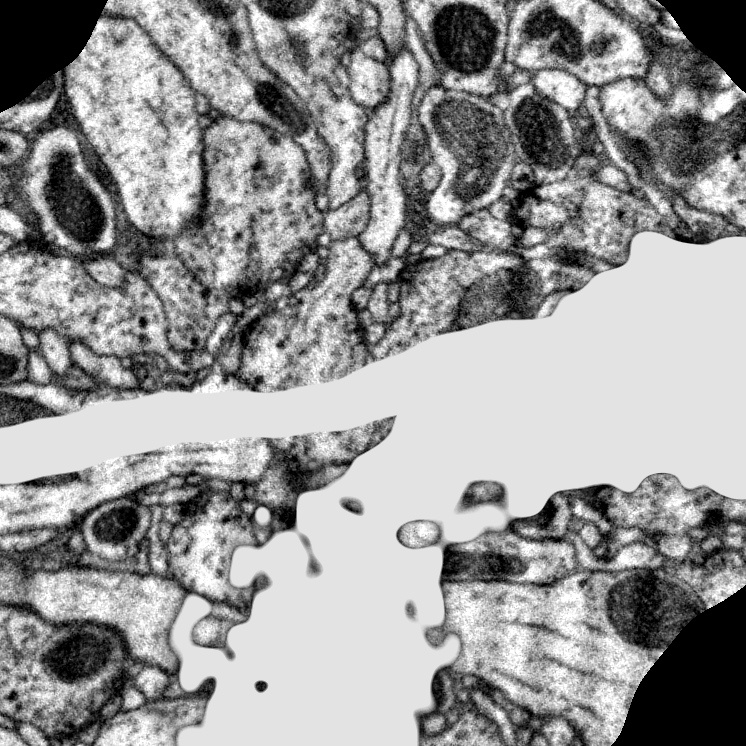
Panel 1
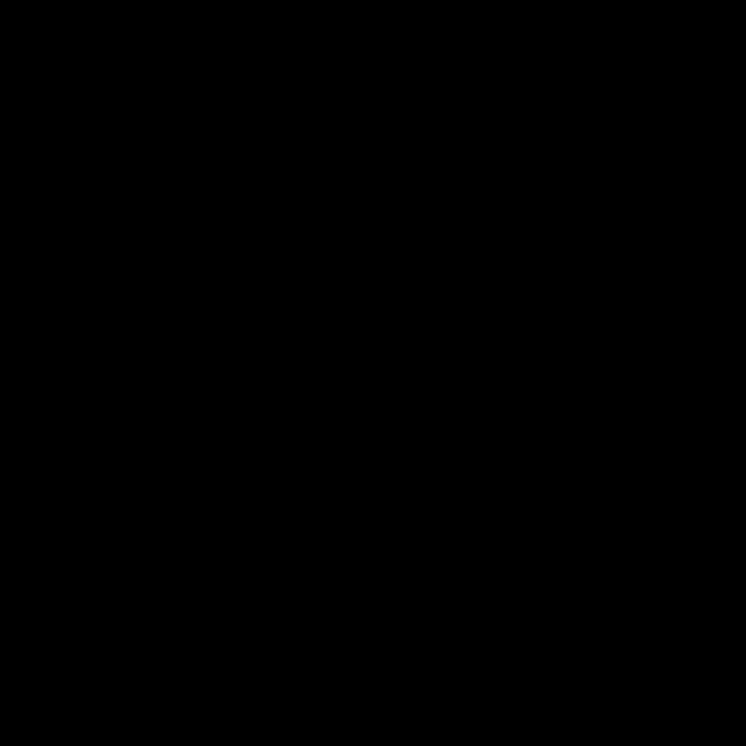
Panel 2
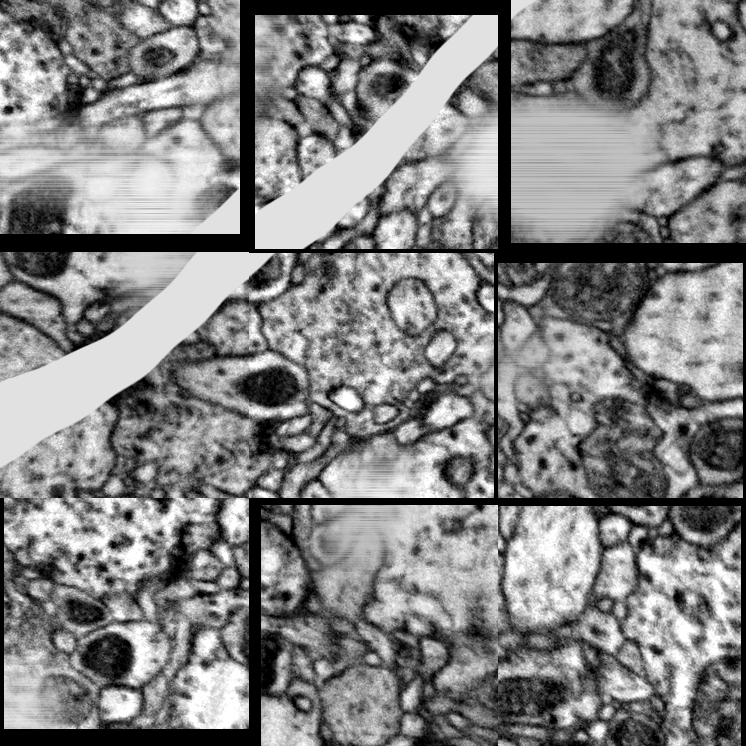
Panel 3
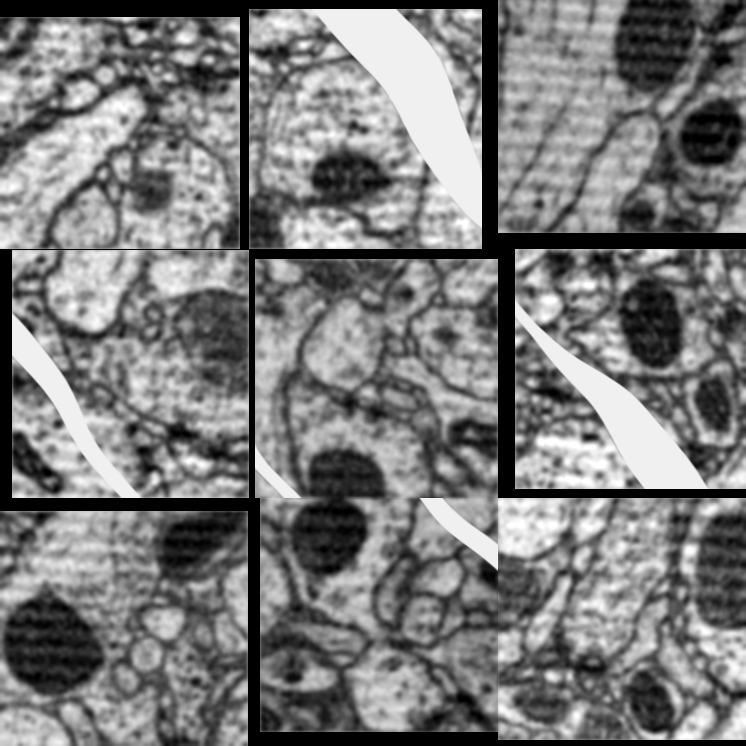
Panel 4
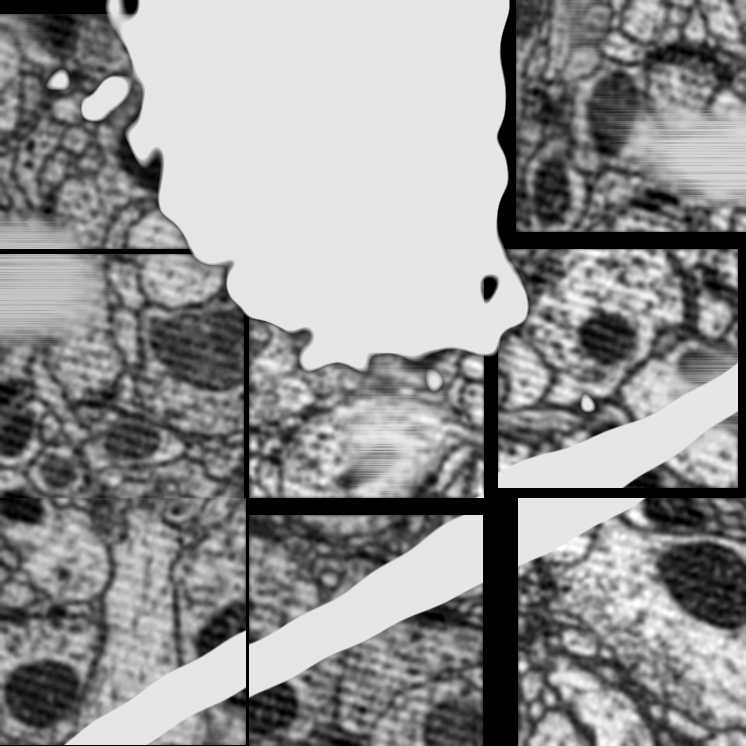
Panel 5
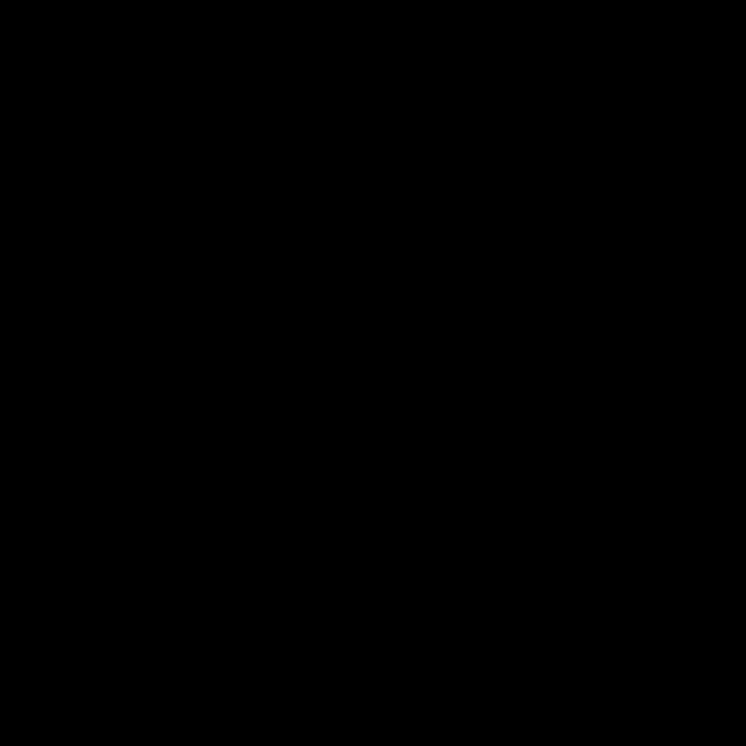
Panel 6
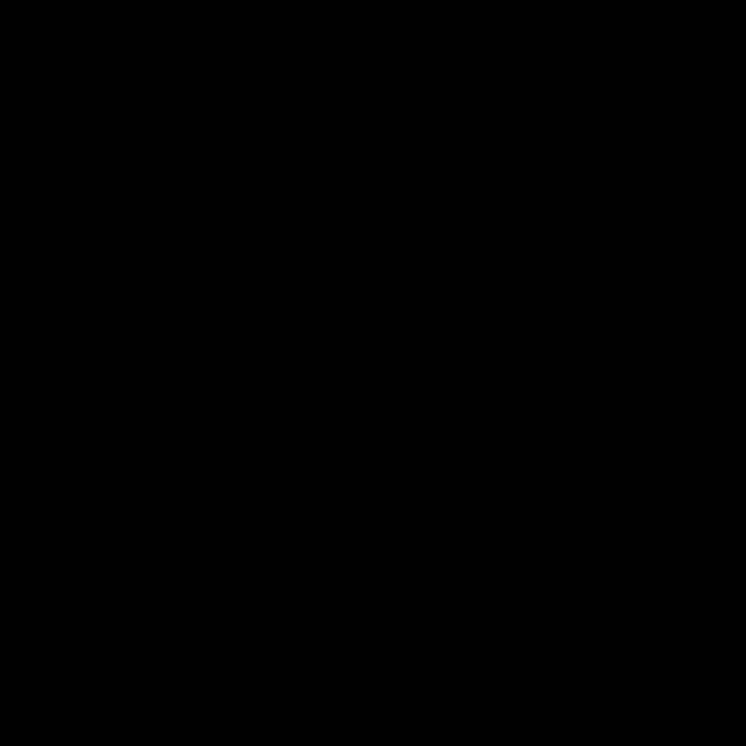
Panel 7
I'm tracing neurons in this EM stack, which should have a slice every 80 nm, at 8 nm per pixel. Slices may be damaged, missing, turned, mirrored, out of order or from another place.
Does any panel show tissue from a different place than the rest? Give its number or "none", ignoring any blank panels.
3

